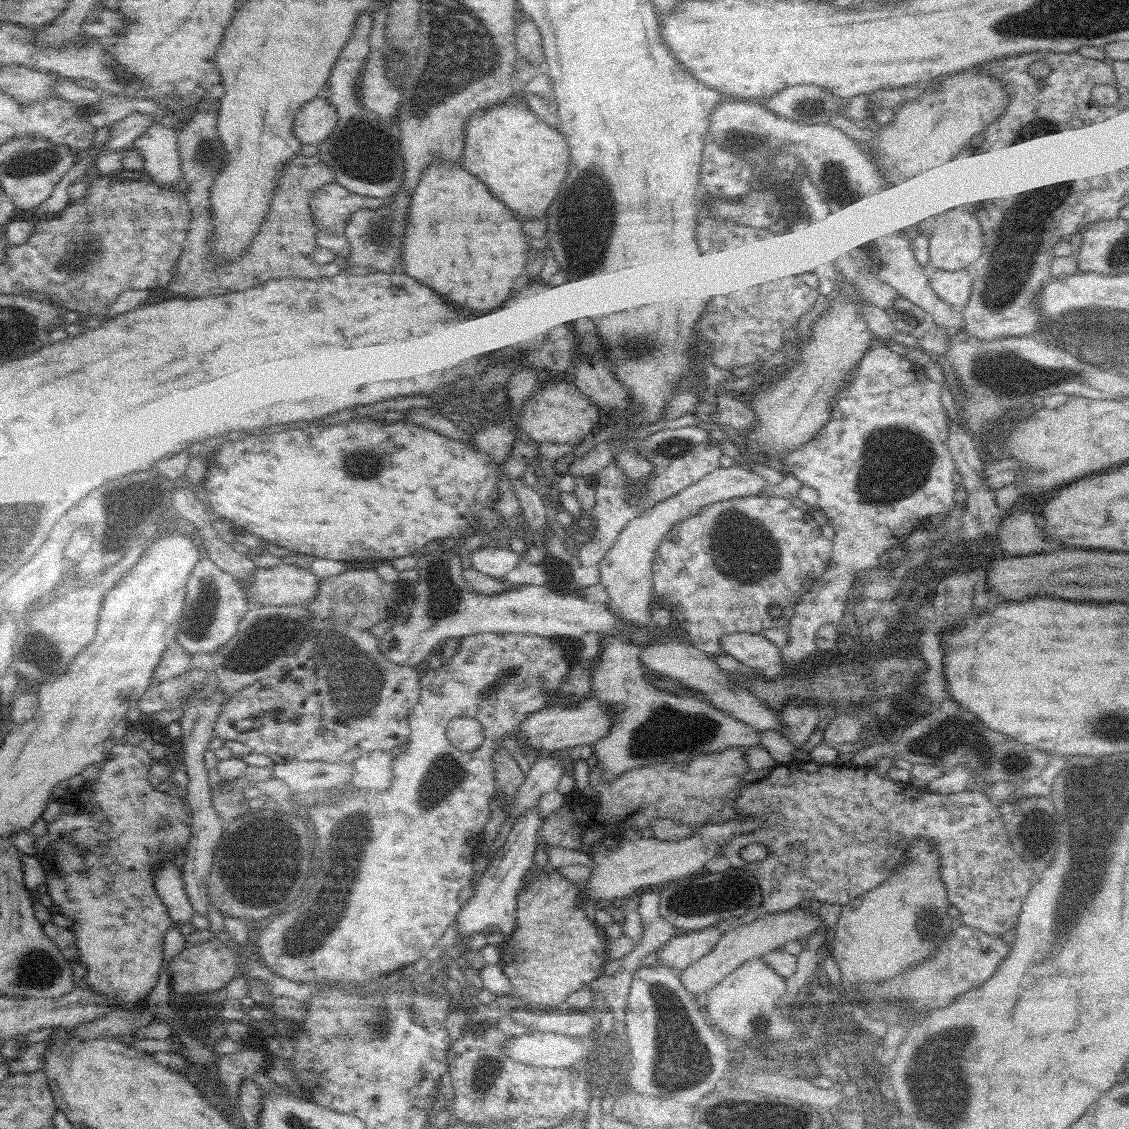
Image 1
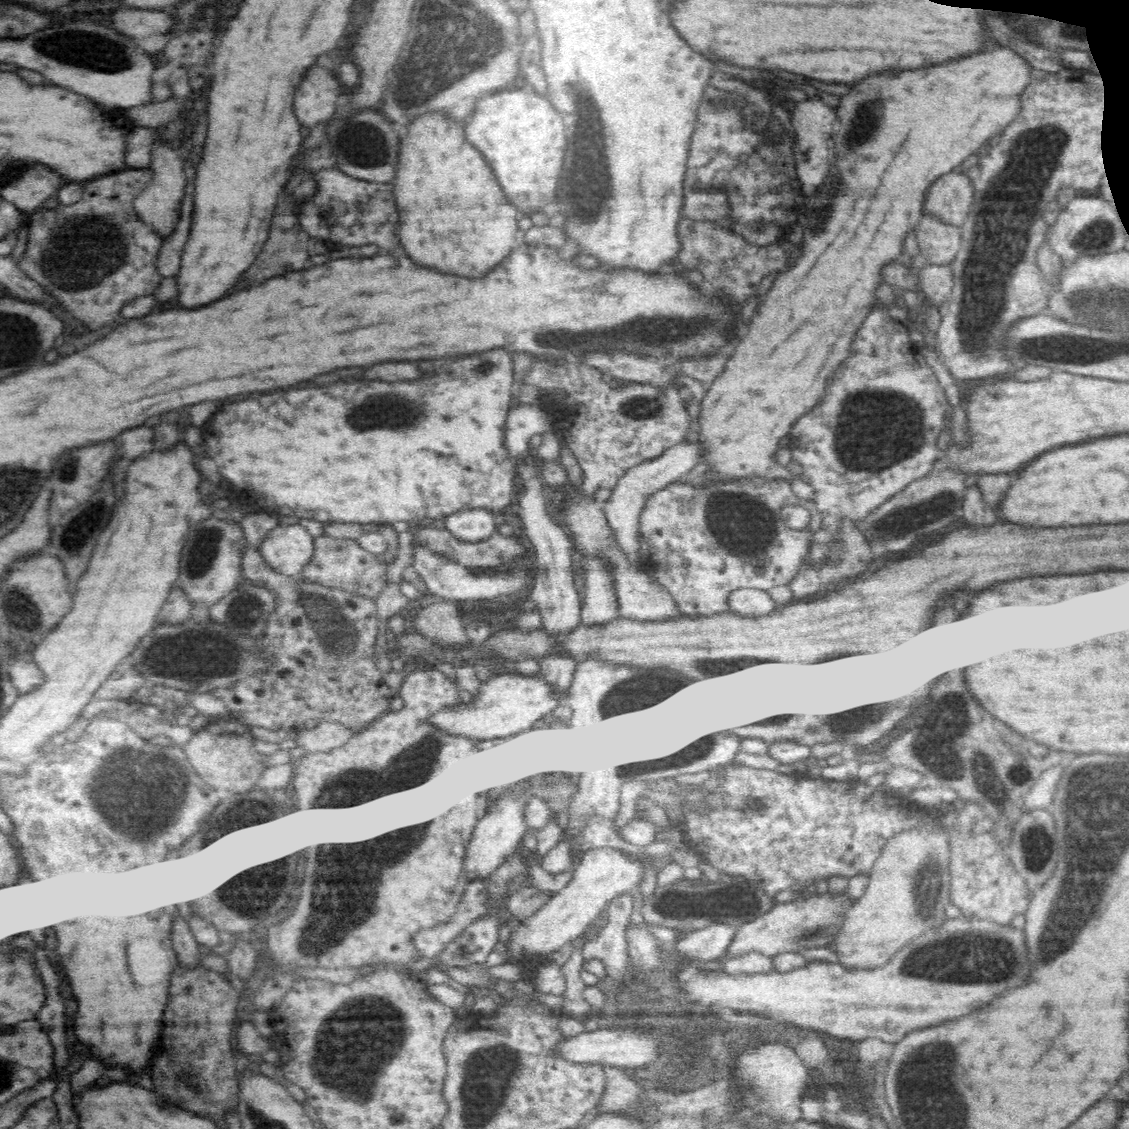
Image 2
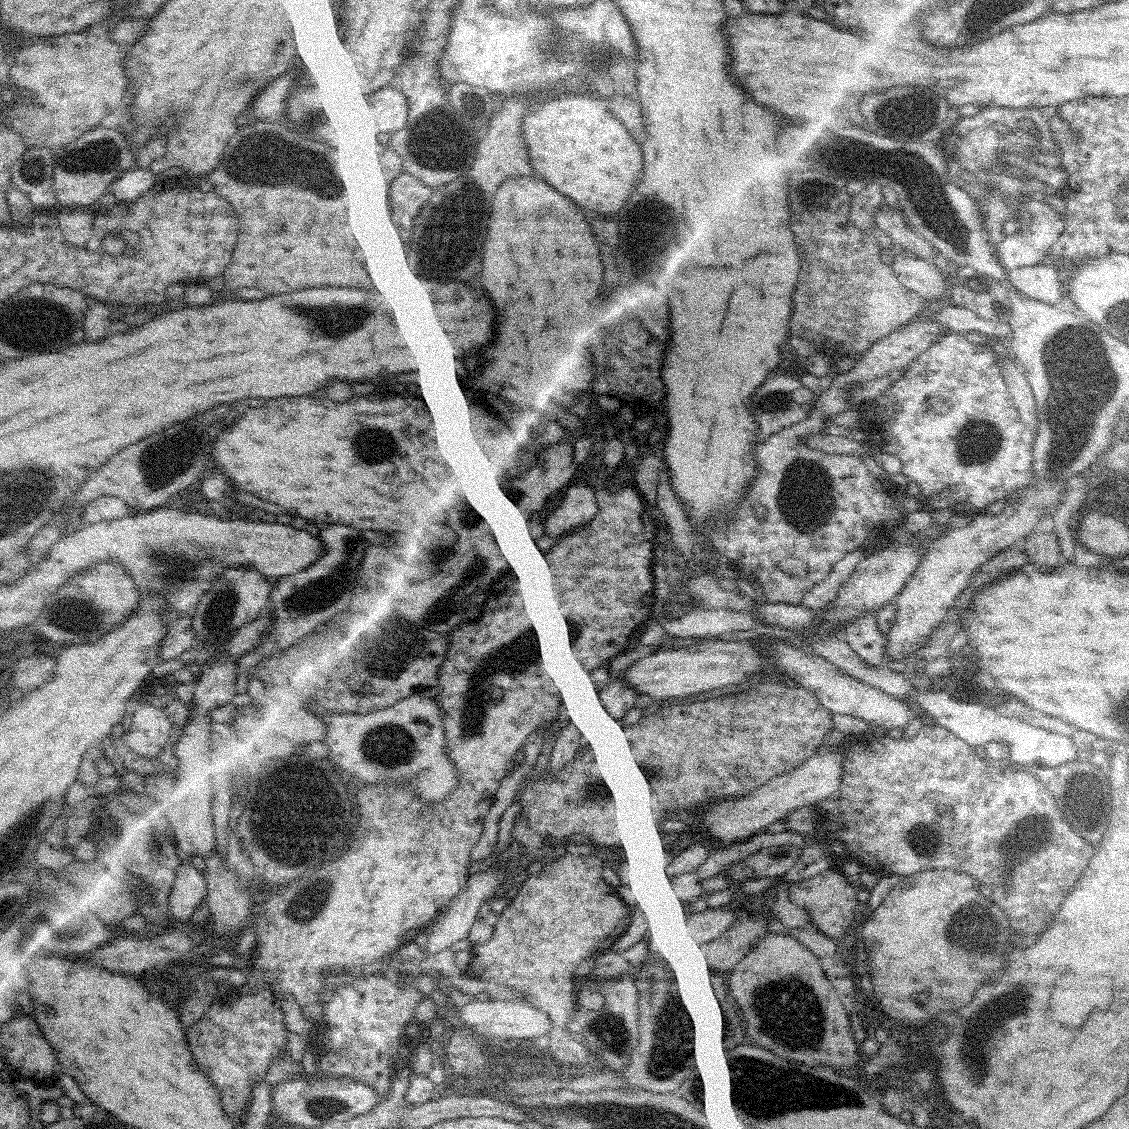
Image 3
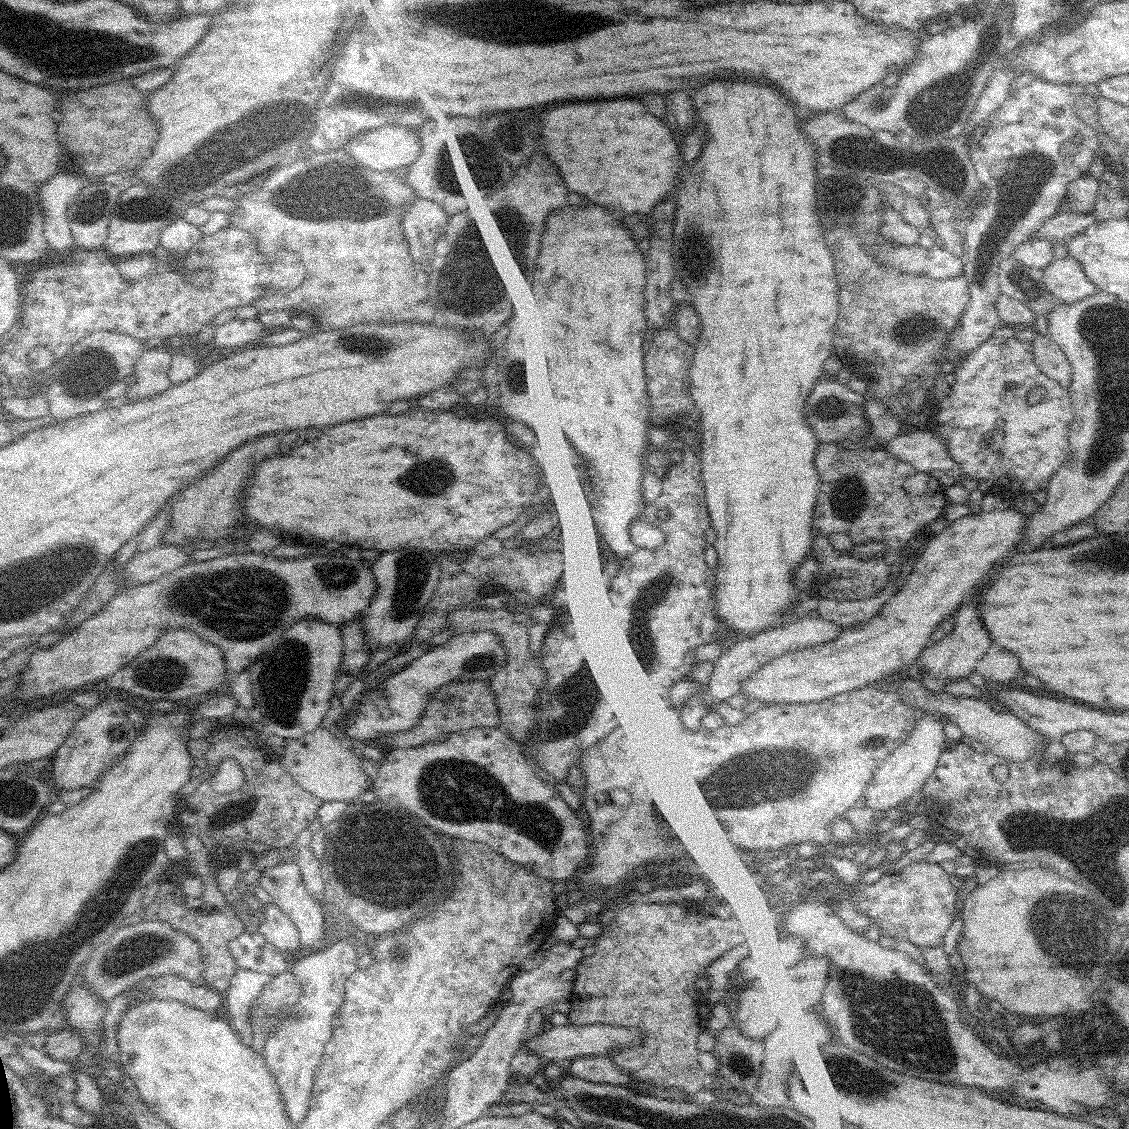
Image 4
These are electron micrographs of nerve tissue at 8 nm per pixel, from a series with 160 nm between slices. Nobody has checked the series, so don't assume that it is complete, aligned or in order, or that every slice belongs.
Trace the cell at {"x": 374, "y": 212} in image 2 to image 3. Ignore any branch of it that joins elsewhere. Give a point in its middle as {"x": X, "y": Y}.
{"x": 410, "y": 194}

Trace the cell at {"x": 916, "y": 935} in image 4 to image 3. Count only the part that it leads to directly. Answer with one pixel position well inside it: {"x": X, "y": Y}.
{"x": 831, "y": 902}

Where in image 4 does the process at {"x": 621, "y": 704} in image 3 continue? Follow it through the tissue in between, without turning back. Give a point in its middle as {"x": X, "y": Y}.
{"x": 747, "y": 656}

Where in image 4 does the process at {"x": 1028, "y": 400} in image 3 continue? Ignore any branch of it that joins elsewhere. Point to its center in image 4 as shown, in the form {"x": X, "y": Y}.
{"x": 1052, "y": 361}

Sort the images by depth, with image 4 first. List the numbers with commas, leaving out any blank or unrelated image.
4, 3, 1, 2

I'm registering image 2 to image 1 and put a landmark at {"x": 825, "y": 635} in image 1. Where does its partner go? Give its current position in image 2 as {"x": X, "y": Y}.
{"x": 813, "y": 595}

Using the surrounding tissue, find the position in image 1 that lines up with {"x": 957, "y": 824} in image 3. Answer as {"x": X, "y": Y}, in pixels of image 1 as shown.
{"x": 911, "y": 847}

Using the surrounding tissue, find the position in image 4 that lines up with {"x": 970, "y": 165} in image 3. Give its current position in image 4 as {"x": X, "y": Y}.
{"x": 1000, "y": 153}

